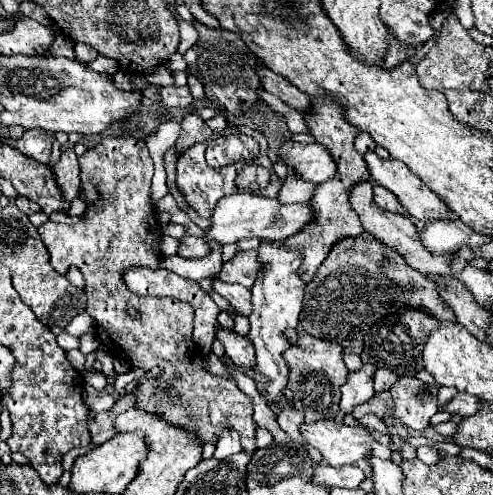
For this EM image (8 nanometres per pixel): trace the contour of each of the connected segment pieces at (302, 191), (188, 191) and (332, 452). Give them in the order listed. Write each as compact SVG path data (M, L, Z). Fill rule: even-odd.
M293 171L287 173L287 179L279 191L279 203L309 203L313 197L313 187L311 183L305 183L305 179L297 179Z
M195 143L193 147L189 147L187 151L183 151L179 155L179 161L177 161L177 185L179 185L179 191L183 193L185 201L199 213L199 217L203 219L209 219L211 213L213 213L213 203L217 203L221 197L225 195L231 195L237 191L235 187L235 177L237 173L243 169L243 161L239 163L231 163L231 165L225 165L225 167L209 167L209 163L205 161L205 149L207 149L209 143Z
M323 419L313 423L301 423L299 431L301 437L309 445L313 445L333 467L357 463L361 457L367 457L373 451L377 457L383 459L389 459L391 453L389 447L373 443L373 437L359 425L345 425L333 419Z

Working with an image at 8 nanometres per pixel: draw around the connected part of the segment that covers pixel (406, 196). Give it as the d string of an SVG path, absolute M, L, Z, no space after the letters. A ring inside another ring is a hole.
M375 151L365 153L365 163L371 171L371 177L377 185L395 193L401 205L419 221L431 219L447 219L449 209L447 205L429 189L405 163L397 159L381 159Z

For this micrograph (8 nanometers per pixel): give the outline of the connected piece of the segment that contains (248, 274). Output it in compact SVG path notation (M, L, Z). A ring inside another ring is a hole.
M239 251L233 259L223 263L217 279L223 283L239 283L249 289L257 279L259 267L261 265L257 261L257 251Z

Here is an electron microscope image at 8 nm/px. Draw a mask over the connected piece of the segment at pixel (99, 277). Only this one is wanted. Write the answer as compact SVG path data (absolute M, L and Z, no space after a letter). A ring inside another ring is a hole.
M133 135L103 137L93 149L89 149L85 155L79 157L79 165L81 165L81 193L83 193L85 199L87 199L87 211L85 211L87 221L85 221L85 223L79 223L79 225L59 225L59 223L47 221L47 223L43 223L43 225L39 227L39 235L41 235L43 243L45 243L47 249L49 249L51 265L53 265L59 273L65 275L65 271L69 269L69 265L77 265L77 267L83 271L83 277L85 277L85 281L87 281L87 287L85 287L85 293L87 293L87 313L89 313L89 315L95 319L95 323L97 323L97 325L95 325L95 331L97 331L97 337L99 337L101 345L103 345L105 349L109 349L111 353L119 355L119 359L125 359L131 367L141 367L141 369L145 369L145 371L149 371L149 369L153 369L153 367L165 369L165 373L163 373L159 379L149 381L149 387L141 387L141 389L139 389L139 397L137 397L137 403L135 403L135 405L145 407L147 411L159 413L159 415L163 415L167 421L171 421L171 423L175 423L175 425L183 425L185 429L197 431L197 433L201 435L201 439L205 439L205 443L217 441L219 435L221 435L223 425L229 423L229 425L233 425L233 427L241 433L241 445L243 445L243 449L245 449L245 451L255 451L255 449L257 449L257 447L255 447L255 421L253 421L253 407L251 407L251 401L249 401L249 397L247 397L245 393L239 391L239 387L237 387L235 381L227 381L227 379L223 379L223 377L215 377L215 375L211 375L211 373L207 373L207 371L203 369L203 359L199 357L199 351L197 351L197 347L195 347L195 343L193 343L193 337L191 337L191 335L193 335L193 309L191 309L187 303L177 301L177 299L169 299L169 297L143 297L143 295L139 297L139 295L133 295L133 293L125 287L125 281L121 279L121 273L123 273L127 267L131 267L131 265L141 265L151 269L158 269L161 257L159 241L161 241L161 237L163 237L163 227L161 227L161 223L157 221L157 209L155 209L155 205L151 203L153 159L151 159L151 155L149 155L149 149L147 149L145 141L143 141L143 139L137 139L137 137L133 137ZM131 307L137 309L139 317L131 317L131 315L127 313L127 309L131 309Z

